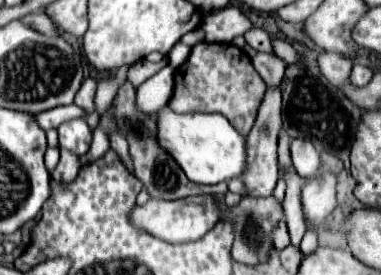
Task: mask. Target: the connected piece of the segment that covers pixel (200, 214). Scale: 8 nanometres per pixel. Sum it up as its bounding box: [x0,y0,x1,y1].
[128,195,220,243]

